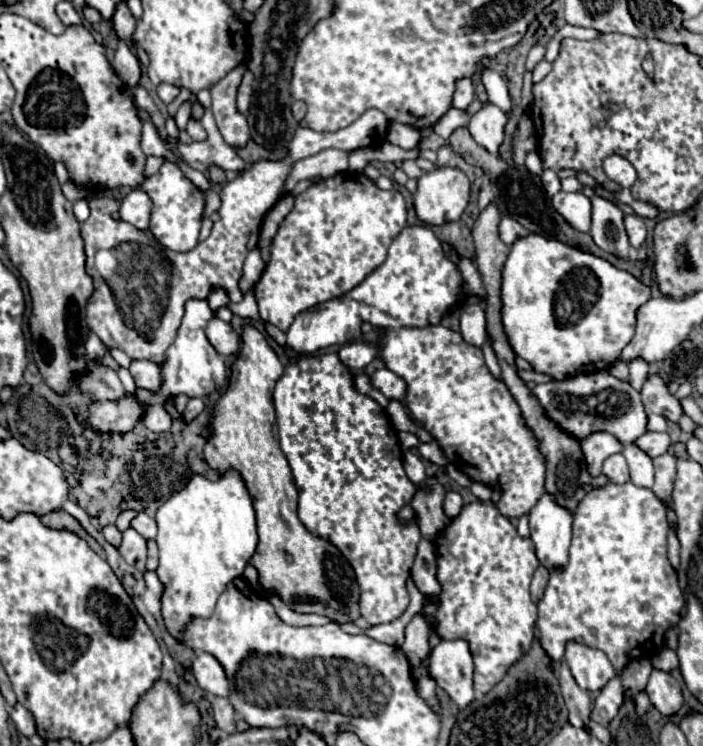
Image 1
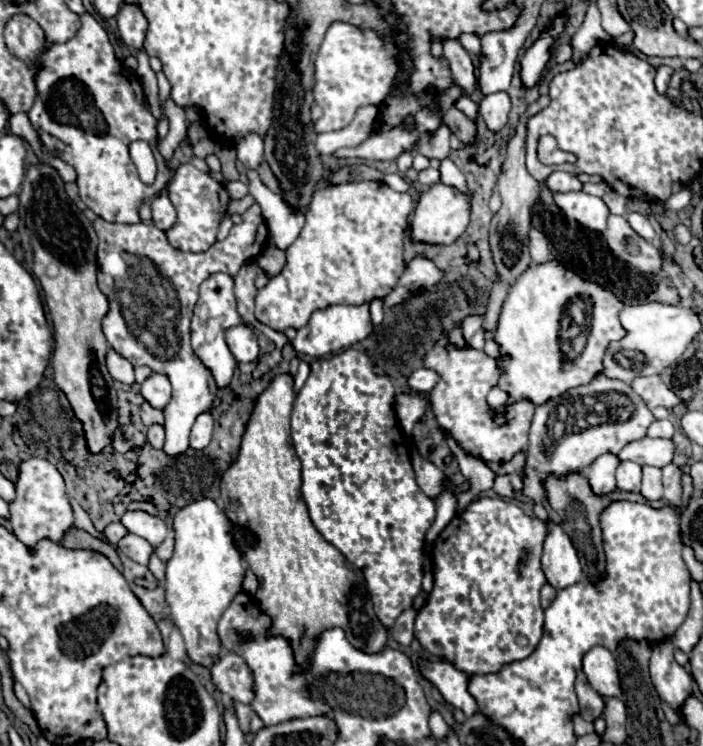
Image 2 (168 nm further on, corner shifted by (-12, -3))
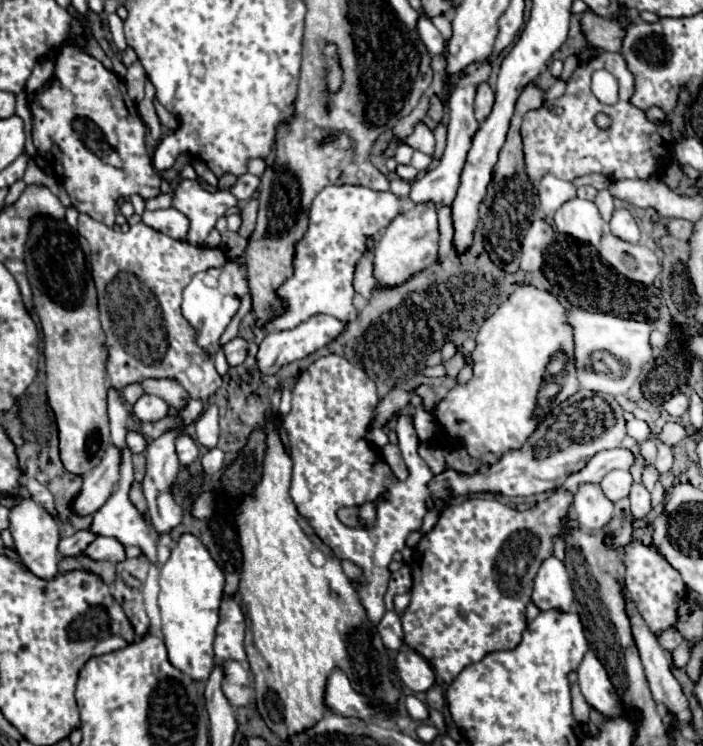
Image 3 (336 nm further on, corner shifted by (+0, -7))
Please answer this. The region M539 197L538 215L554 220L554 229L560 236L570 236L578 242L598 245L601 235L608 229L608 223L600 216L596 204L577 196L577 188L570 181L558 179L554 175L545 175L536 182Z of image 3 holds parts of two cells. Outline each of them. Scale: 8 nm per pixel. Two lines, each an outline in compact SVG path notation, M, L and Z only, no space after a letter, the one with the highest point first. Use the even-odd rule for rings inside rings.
M545 175L536 182L539 197L538 215L553 218L556 211L569 199L577 196L577 188L570 181L558 179L554 175Z
M578 196L566 201L552 219L558 235L573 237L584 245L598 245L601 235L608 229L596 204Z

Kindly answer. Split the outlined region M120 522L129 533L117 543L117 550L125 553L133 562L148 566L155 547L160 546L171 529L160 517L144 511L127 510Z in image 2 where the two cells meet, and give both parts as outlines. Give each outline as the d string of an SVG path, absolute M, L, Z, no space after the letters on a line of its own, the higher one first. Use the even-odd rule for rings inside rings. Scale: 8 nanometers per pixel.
M130 511L121 516L120 522L129 533L139 535L150 542L152 547L160 546L171 531L160 517L150 515L144 511Z
M133 533L126 534L126 536L117 543L116 548L122 553L125 553L133 562L144 566L148 566L150 557L154 554L155 550L149 541L141 538L139 535L133 535Z

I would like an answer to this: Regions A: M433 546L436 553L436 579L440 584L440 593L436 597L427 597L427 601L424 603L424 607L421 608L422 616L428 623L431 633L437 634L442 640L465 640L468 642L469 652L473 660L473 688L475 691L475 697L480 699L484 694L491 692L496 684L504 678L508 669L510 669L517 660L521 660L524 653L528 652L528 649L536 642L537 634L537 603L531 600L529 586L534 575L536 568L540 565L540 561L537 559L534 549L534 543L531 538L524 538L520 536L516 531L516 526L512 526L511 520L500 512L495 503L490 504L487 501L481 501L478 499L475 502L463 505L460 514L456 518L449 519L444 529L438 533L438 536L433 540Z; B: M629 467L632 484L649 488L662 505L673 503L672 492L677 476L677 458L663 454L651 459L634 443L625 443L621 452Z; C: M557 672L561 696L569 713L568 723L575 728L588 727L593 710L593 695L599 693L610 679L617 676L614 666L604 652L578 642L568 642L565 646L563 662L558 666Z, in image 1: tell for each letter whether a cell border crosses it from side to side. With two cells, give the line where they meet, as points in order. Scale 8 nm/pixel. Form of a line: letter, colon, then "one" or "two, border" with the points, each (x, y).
A: one
B: two, border (653, 459), (654, 479), (651, 489)
C: two, border (563, 662), (568, 666), (573, 679), (583, 689), (593, 694)

